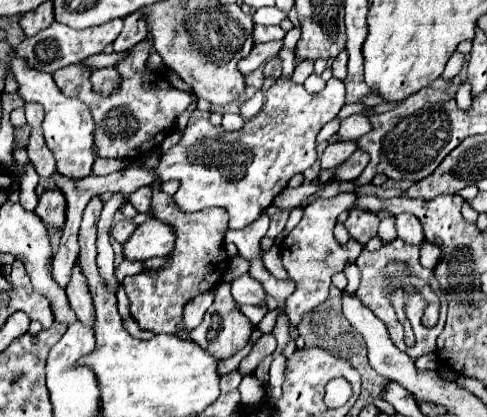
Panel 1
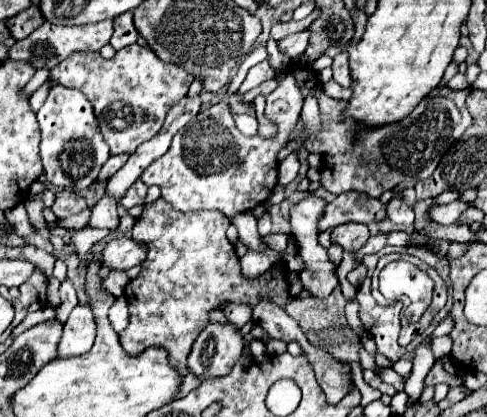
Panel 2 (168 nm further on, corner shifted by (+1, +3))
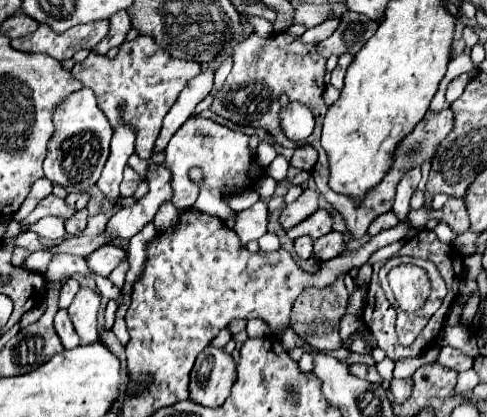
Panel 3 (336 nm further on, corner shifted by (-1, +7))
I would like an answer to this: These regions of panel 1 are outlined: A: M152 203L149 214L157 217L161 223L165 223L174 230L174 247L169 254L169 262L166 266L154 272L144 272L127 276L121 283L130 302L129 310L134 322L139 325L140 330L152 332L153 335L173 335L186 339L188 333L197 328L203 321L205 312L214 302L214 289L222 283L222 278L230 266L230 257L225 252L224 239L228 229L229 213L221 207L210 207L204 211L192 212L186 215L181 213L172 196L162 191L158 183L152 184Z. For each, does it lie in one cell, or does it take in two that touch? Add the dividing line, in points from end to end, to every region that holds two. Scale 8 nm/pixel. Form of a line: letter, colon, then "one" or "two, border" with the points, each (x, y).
A: two, border (213, 291), (208, 290), (197, 295), (183, 310), (183, 327), (188, 332)

